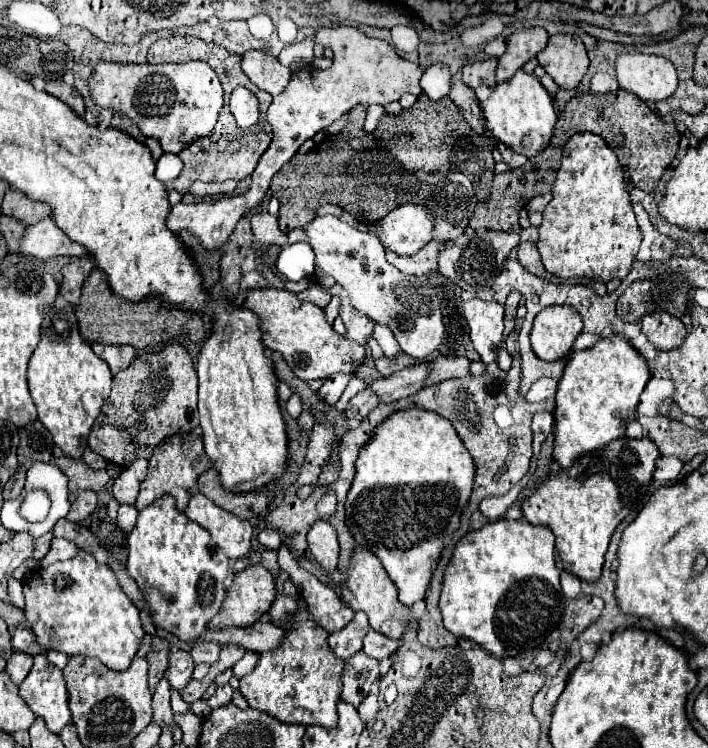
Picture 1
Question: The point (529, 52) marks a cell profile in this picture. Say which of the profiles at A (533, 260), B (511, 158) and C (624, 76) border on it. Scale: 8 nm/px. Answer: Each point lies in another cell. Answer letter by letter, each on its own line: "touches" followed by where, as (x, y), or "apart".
A: apart
B: apart
C: apart

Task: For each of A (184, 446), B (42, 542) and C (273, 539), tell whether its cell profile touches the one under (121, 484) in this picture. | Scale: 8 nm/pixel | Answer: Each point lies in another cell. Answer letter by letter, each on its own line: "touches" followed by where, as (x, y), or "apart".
A: touches (141, 482)
B: apart
C: apart

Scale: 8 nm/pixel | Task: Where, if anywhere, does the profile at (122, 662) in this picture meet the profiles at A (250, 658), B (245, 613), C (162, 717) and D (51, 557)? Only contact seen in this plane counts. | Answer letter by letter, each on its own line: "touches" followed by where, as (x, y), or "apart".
A: apart
B: apart
C: apart
D: touches (59, 561)

